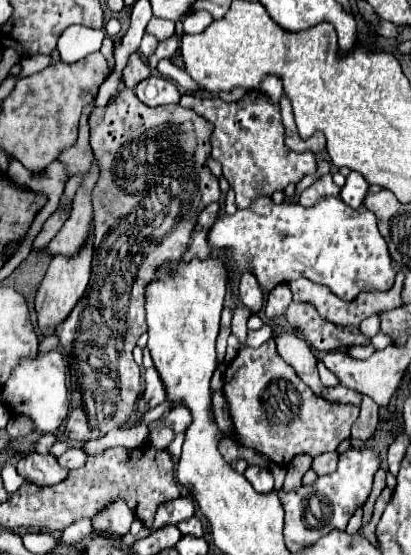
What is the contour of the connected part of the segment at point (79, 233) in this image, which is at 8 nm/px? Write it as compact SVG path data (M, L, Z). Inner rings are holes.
M92 163L90 173L82 181L80 189L74 195L74 209L68 221L62 225L58 235L48 243L48 251L52 255L62 253L64 257L74 257L80 253L82 245L86 245L88 235L94 223L94 207L92 207L92 189L98 179L98 165Z

